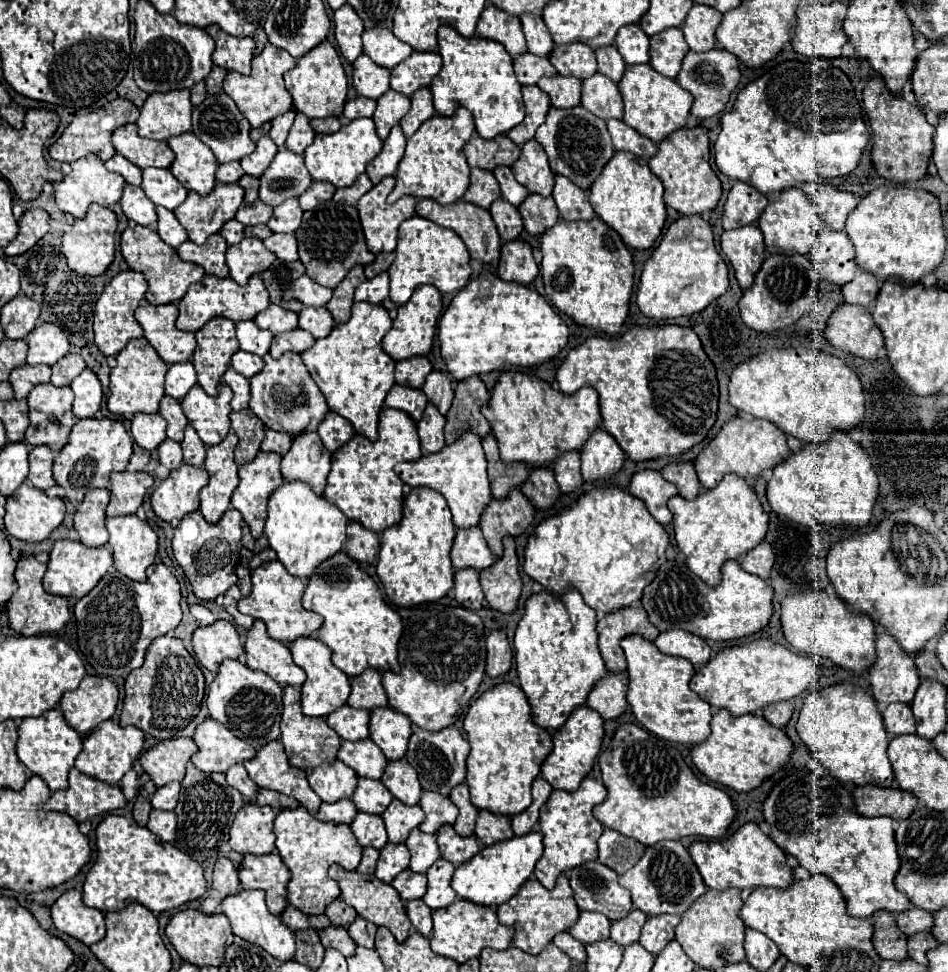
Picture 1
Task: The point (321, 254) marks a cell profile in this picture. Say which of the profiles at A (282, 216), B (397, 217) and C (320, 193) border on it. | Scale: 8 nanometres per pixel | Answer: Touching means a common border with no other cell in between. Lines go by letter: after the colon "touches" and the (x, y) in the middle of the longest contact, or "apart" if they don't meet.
A: touches (300, 223)
B: touches (363, 232)
C: touches (318, 205)

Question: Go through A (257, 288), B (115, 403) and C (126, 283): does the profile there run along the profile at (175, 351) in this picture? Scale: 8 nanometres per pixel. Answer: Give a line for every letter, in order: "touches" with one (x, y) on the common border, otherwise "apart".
A: touches (176, 319)
B: touches (156, 351)
C: touches (137, 320)

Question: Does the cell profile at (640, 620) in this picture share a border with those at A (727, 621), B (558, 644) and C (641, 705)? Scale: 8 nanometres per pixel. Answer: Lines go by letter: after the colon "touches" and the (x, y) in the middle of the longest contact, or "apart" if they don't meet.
A: touches (649, 620)
B: touches (598, 645)
C: touches (622, 647)

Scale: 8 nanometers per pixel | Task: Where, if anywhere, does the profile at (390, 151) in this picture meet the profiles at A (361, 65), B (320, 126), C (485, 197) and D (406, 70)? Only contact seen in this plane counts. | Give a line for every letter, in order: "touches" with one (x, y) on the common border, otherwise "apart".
A: apart
B: apart
C: apart
D: apart

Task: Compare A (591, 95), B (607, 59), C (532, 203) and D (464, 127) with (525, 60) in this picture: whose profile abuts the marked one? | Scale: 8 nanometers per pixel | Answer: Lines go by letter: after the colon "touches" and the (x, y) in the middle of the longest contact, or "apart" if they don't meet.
A: apart
B: apart
C: apart
D: apart

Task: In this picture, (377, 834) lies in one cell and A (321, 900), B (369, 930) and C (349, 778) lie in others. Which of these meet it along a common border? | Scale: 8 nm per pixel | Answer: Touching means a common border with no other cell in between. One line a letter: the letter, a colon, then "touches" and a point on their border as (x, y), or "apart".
A: touches (355, 836)
B: apart
C: apart

